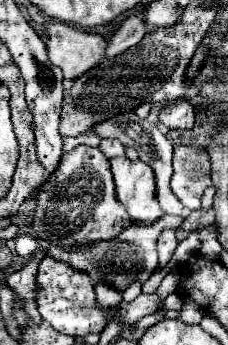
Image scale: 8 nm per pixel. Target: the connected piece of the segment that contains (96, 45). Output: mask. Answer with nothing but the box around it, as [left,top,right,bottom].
[45,23,107,79]

